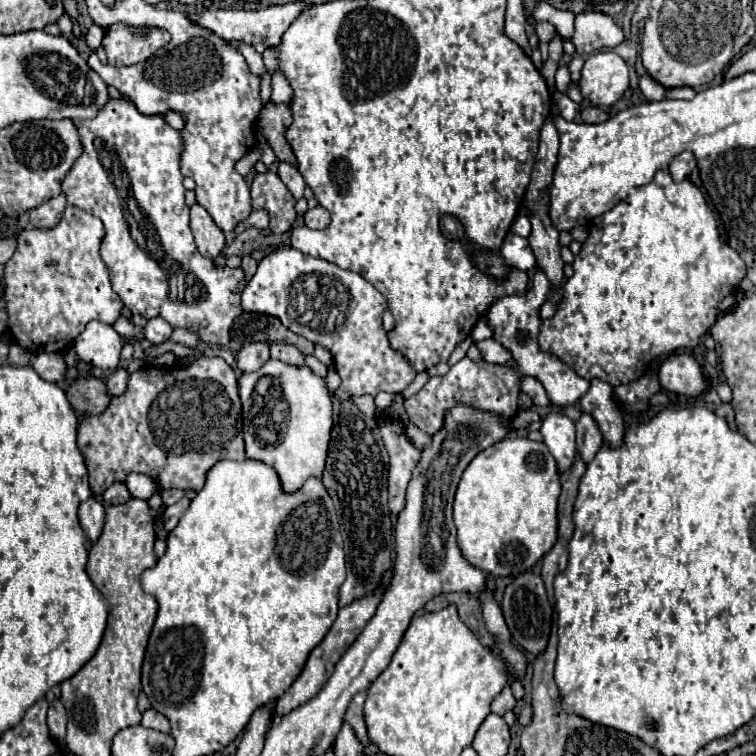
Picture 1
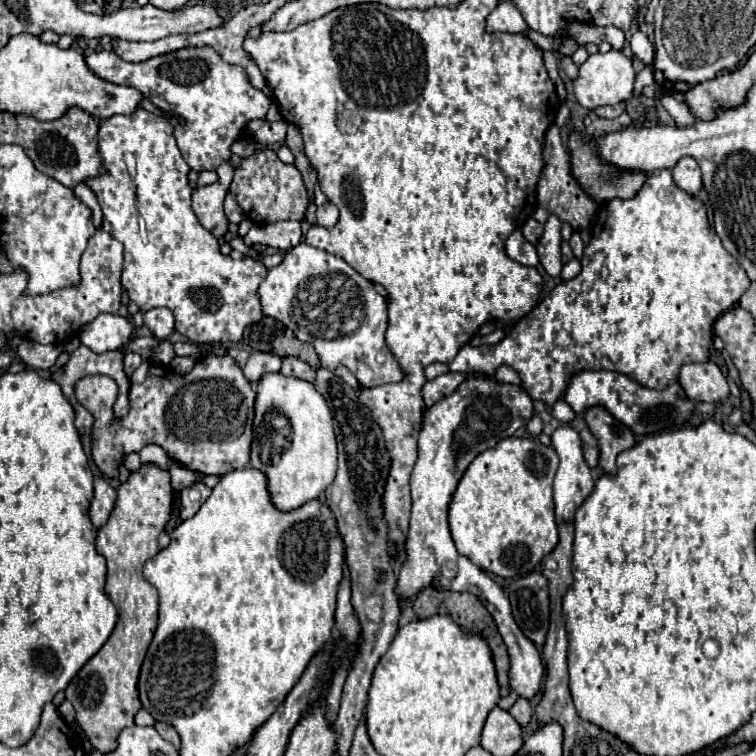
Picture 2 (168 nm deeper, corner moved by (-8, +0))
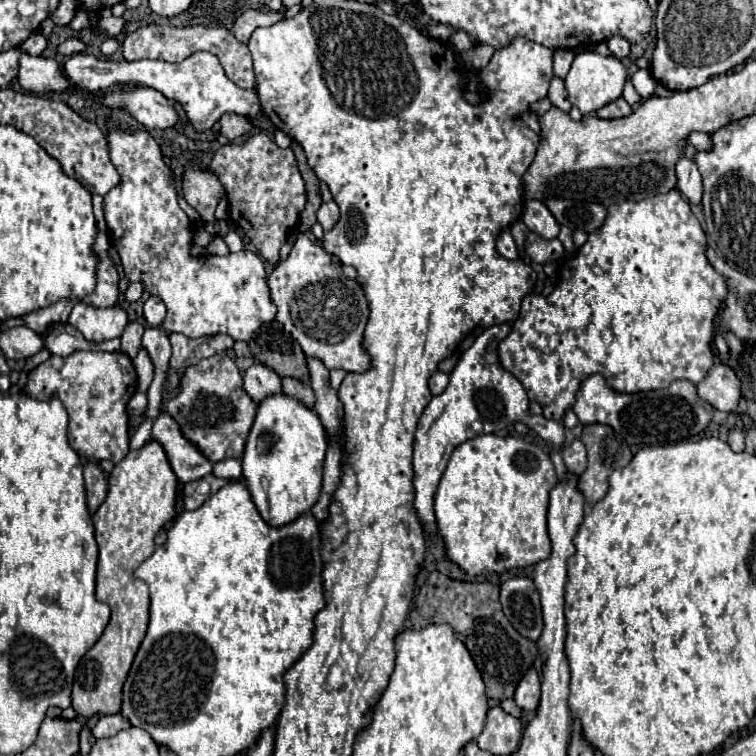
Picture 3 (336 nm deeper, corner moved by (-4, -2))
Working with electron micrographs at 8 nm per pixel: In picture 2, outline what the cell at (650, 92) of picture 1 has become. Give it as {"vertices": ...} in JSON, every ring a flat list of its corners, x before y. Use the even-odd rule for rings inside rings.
{"vertices":[[662,93,662,95,660,95,660,103,662,103,662,107,672,115,672,119,674,119,678,125,690,125,690,123,692,123,694,117,692,117,690,109,684,107,684,105,680,105,672,95]]}

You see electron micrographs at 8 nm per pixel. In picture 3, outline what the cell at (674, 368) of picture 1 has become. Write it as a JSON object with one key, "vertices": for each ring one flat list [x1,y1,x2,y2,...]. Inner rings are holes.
{"vertices":[[718,363,698,385,698,395,710,405,714,405,714,409,732,413,736,411,742,397,742,383,728,365]]}

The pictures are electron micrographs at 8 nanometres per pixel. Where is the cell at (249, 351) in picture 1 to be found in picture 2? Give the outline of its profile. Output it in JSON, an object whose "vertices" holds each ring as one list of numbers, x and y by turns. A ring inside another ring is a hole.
{"vertices":[[252,353,244,365,244,375,248,381,256,383,264,373,270,371,280,371,282,365,282,357,278,357,276,353]]}

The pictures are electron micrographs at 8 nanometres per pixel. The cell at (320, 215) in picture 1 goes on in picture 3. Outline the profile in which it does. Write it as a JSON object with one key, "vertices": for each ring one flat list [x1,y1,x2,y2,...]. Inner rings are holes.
{"vertices":[[334,201,322,203,322,207,318,209,318,223,324,227,324,231,330,231,340,219,340,209]]}

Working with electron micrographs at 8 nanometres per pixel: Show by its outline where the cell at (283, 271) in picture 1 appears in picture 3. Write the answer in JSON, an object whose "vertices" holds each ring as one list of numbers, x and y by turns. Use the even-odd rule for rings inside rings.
{"vertices":[[298,233,288,259,268,277,268,287,272,291,272,301,278,307,276,321,300,343,308,357,318,357,328,369,364,373,370,367,370,359,362,345,368,321,368,301,364,291,358,281,350,281,344,275,340,263,334,261,320,243]]}

